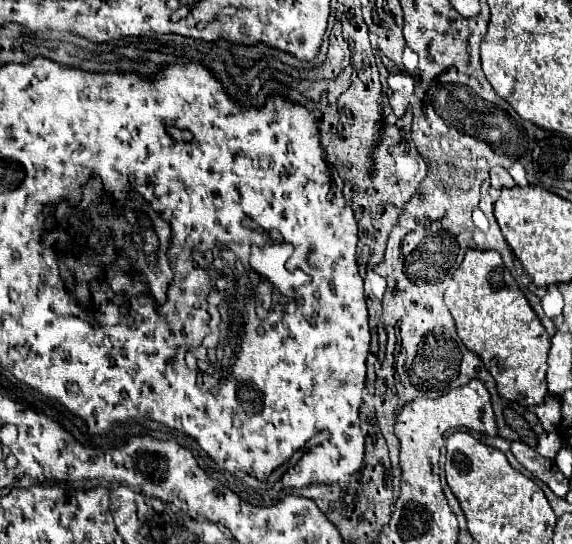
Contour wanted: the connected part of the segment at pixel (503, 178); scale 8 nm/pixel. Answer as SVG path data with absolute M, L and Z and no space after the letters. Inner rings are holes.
M496 166L490 170L490 182L492 182L492 188L504 188L504 186L514 186L514 178L508 174L508 170L504 170L502 166Z

